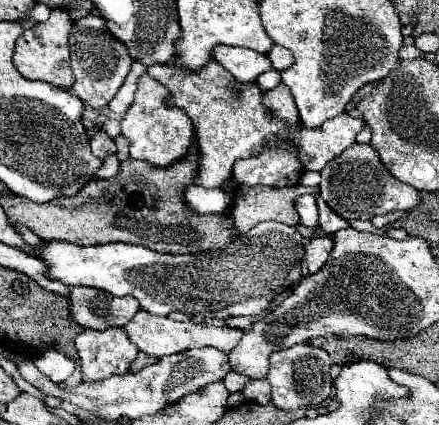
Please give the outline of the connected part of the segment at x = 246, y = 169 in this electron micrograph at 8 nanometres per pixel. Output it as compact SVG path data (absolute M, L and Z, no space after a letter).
M284 136L284 142L278 142L278 148L262 148L262 152L258 156L250 156L250 158L242 158L238 162L234 162L234 182L238 184L246 184L246 186L294 186L298 184L300 176L302 176L304 168L300 164L300 158L292 146L290 140L286 140Z

